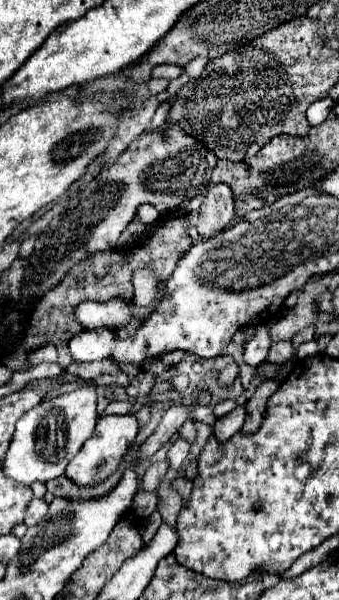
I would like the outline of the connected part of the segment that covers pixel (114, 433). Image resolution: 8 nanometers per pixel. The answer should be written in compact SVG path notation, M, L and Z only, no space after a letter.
M109 415L109 417L101 417L97 421L97 429L95 429L93 437L71 459L71 465L67 465L65 475L69 479L73 479L77 485L101 483L103 479L107 479L117 469L117 465L119 465L123 453L129 449L129 445L135 443L137 431L139 431L139 425L137 425L137 419L133 415Z

